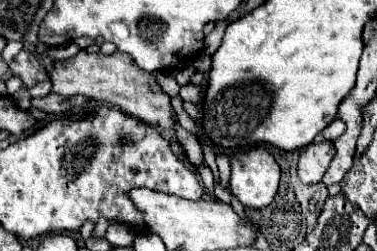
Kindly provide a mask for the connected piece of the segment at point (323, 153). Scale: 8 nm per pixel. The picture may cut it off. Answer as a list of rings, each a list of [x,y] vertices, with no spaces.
[[[320,141],[320,143],[310,143],[298,161],[298,177],[304,185],[314,185],[320,183],[322,175],[326,173],[336,149],[334,143],[330,141]]]

